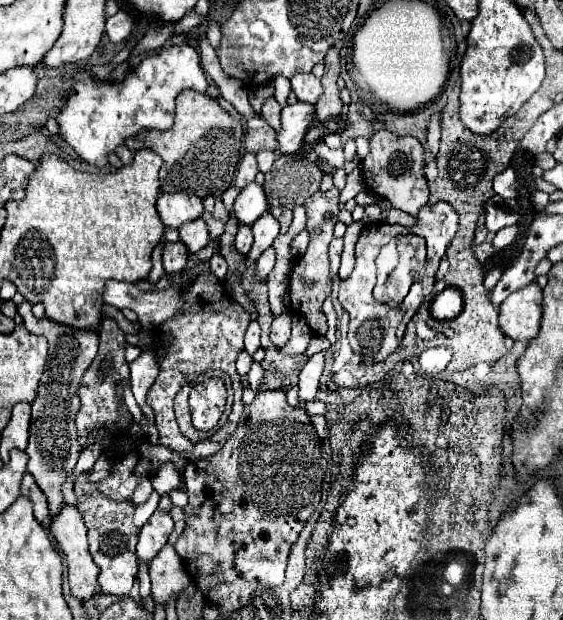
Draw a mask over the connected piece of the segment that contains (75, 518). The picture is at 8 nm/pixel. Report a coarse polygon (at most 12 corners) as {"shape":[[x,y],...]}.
{"shape":[[72,506],[50,532],[66,558],[72,594],[98,592],[100,568],[88,550],[82,514]]}

